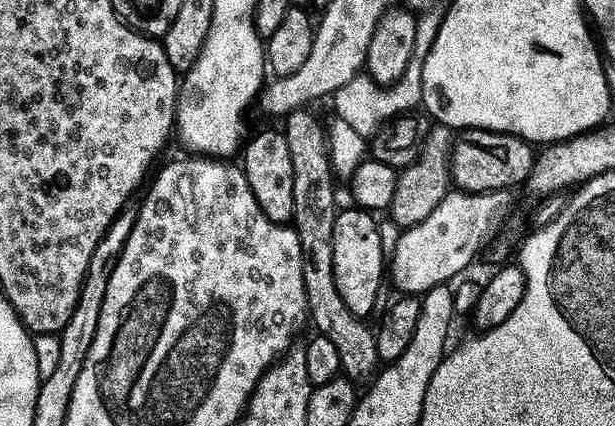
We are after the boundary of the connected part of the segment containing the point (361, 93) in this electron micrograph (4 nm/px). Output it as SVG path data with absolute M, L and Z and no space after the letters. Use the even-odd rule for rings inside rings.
M427 17L419 21L417 31L417 47L413 51L413 59L409 63L409 69L396 85L384 88L378 85L372 77L360 75L354 77L350 83L333 96L335 113L341 120L349 123L353 130L364 139L374 138L388 123L418 110L423 104L423 72L425 71L425 59L435 42L435 36L439 33L440 18Z

